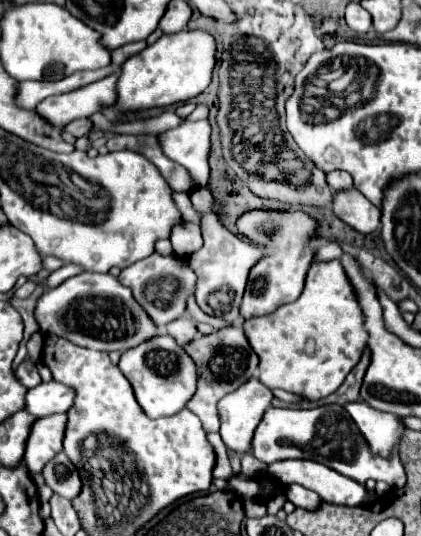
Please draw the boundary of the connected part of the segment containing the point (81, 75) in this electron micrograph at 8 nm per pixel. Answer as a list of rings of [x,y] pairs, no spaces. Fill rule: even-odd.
[[[110,64],[108,68],[100,68],[100,70],[88,70],[88,72],[76,72],[68,78],[62,78],[58,82],[18,82],[16,86],[16,104],[20,108],[36,108],[38,102],[42,102],[48,96],[56,96],[56,94],[66,94],[72,92],[76,88],[82,88],[86,84],[92,84],[104,76],[108,76],[110,72],[114,72],[118,66]]]

